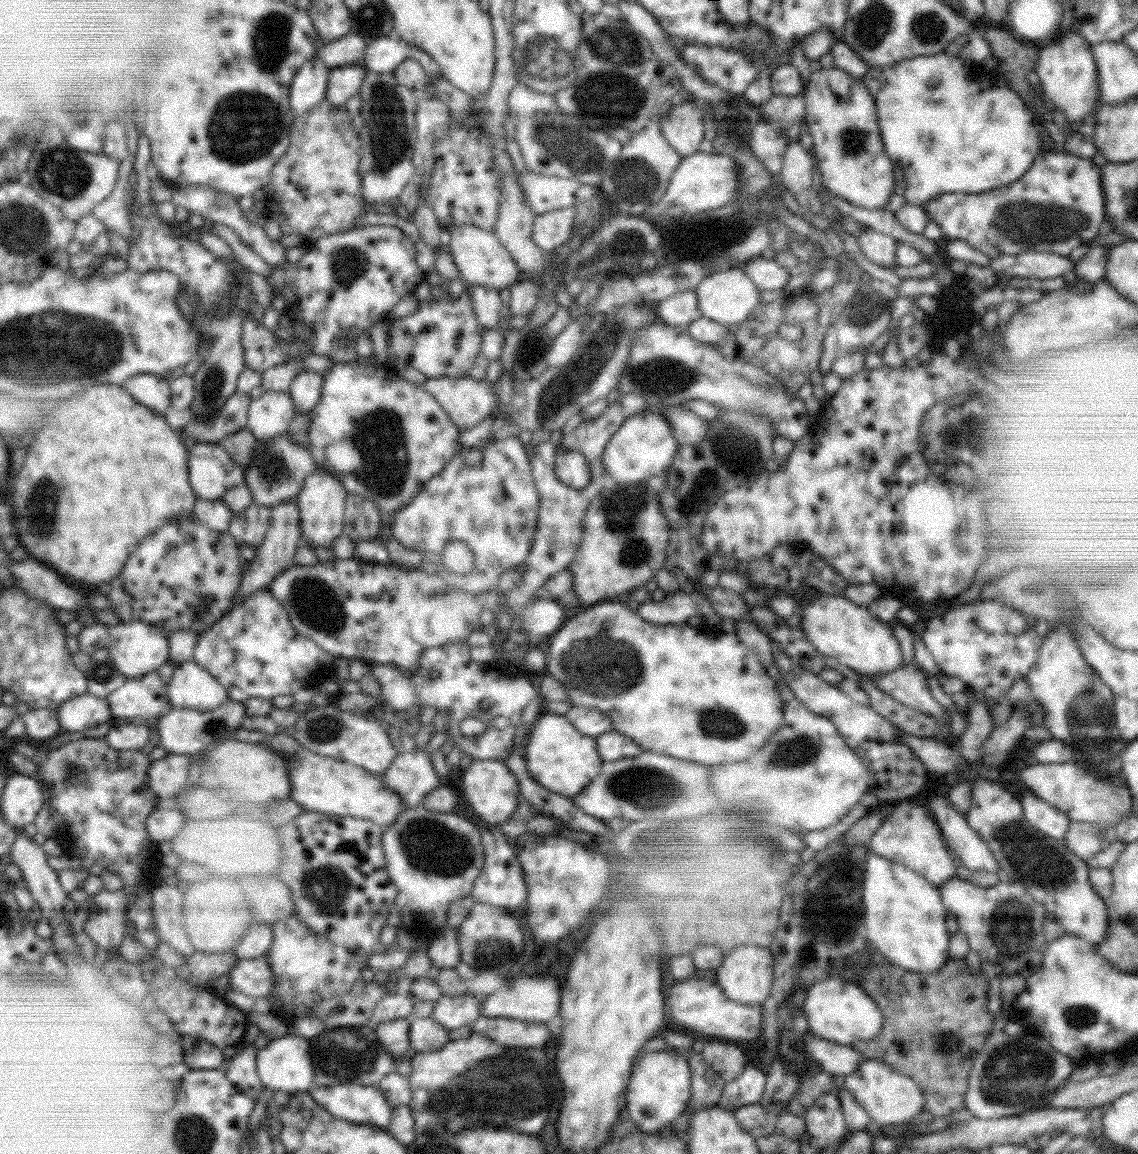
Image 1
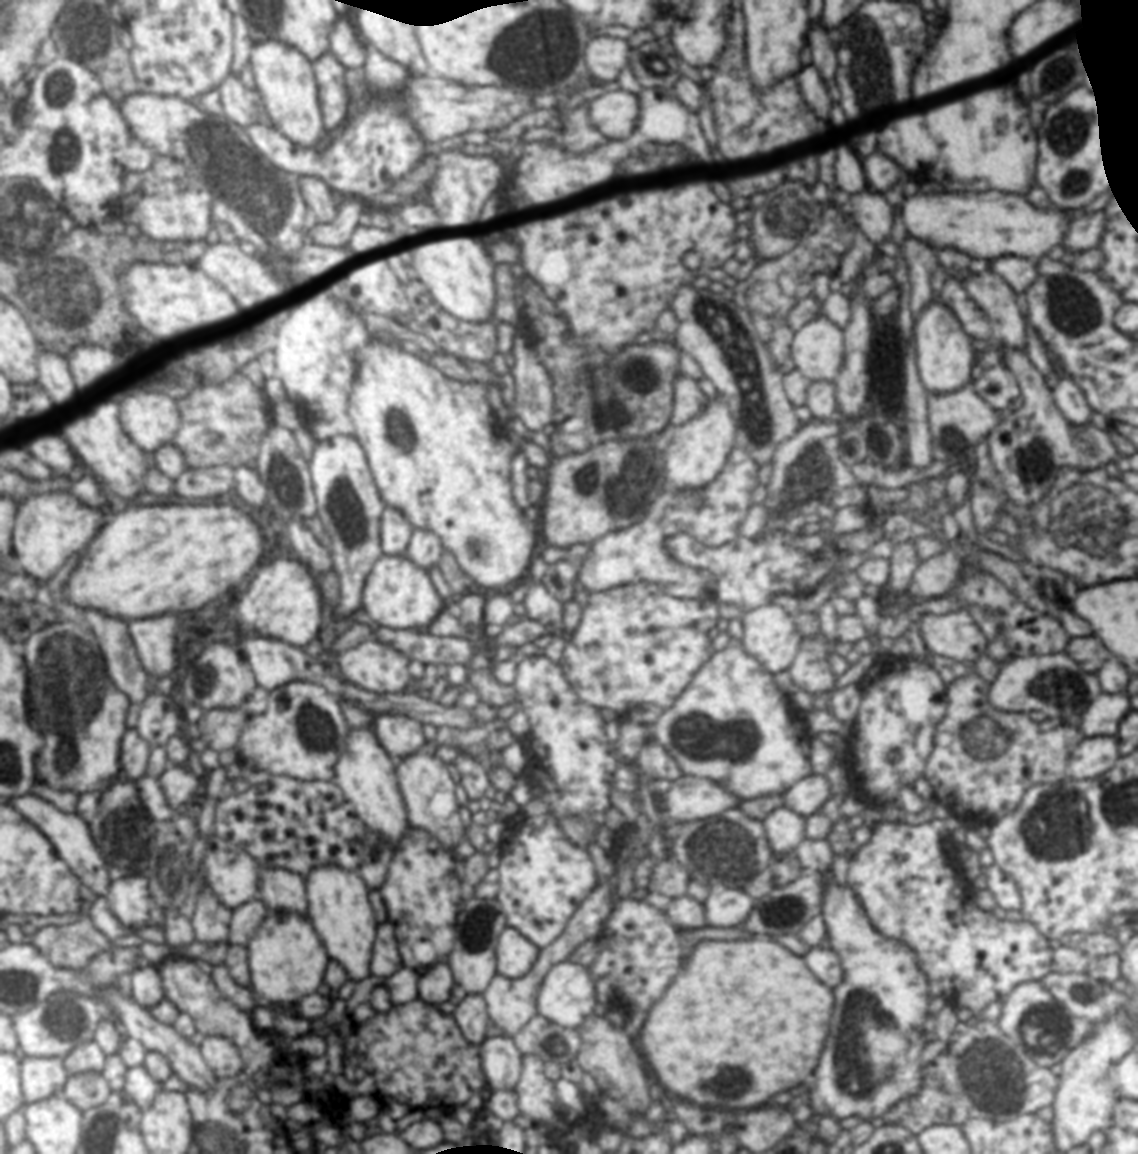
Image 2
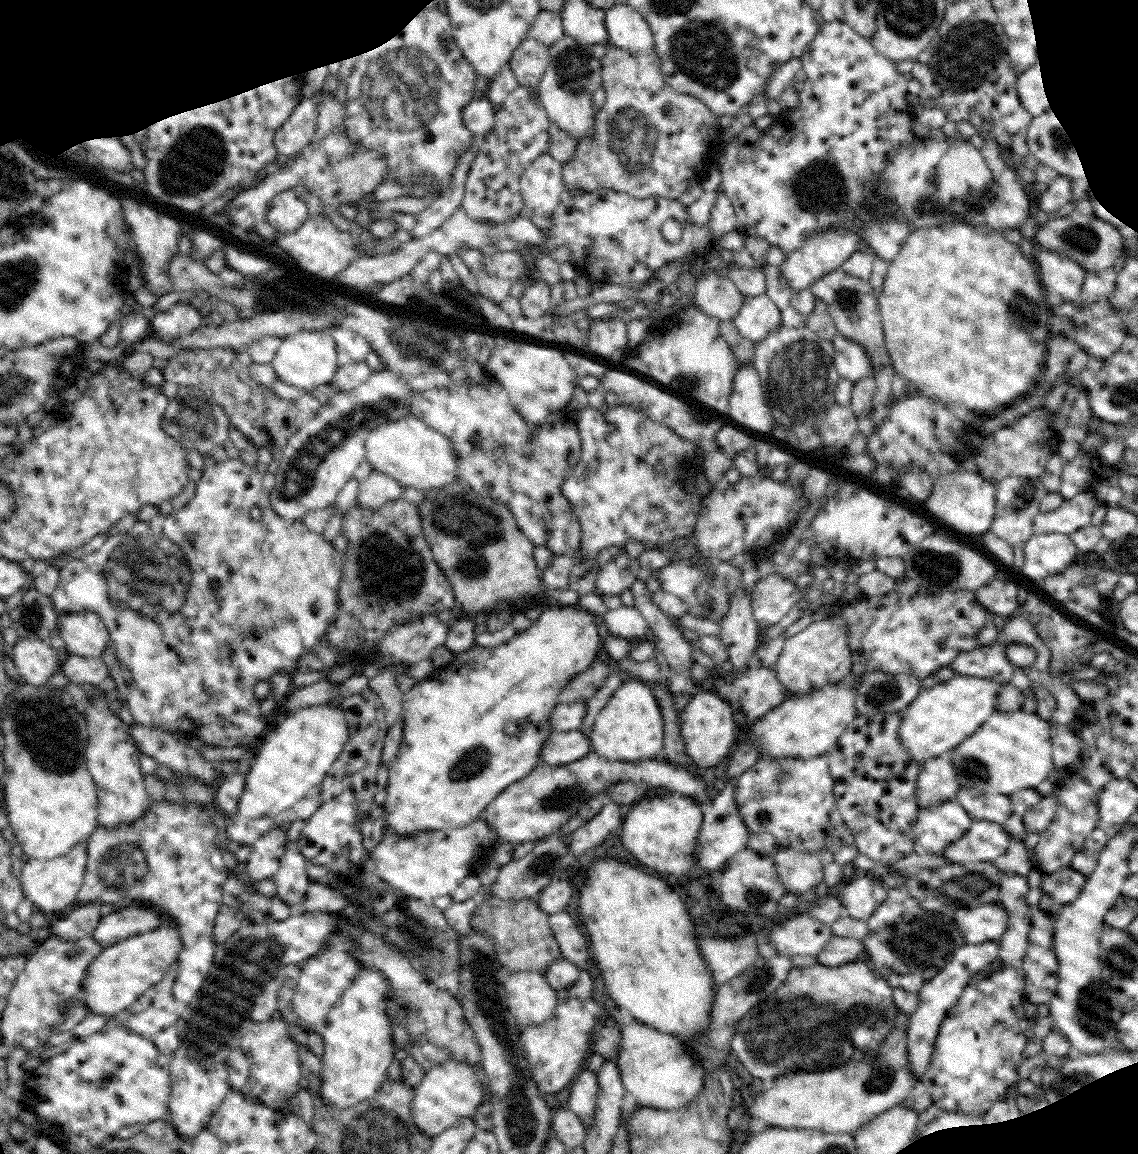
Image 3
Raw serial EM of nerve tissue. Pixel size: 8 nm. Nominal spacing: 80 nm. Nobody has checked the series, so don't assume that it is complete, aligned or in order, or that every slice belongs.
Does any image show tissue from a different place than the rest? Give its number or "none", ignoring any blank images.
none

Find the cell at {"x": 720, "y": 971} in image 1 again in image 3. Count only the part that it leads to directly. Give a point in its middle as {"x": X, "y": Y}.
{"x": 531, "y": 999}

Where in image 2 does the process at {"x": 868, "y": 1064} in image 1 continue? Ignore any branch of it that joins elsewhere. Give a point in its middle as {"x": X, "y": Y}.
{"x": 7, "y": 343}

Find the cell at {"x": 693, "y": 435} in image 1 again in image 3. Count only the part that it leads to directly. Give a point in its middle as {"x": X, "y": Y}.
{"x": 377, "y": 489}

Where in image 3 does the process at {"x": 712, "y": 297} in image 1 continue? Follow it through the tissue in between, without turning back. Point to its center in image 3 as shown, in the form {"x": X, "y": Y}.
{"x": 309, "y": 359}

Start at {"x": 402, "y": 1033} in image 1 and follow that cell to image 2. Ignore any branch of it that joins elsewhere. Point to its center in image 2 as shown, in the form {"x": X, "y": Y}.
{"x": 149, "y": 795}

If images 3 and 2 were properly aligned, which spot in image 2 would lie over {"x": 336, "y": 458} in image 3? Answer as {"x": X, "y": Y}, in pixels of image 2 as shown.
{"x": 721, "y": 352}

